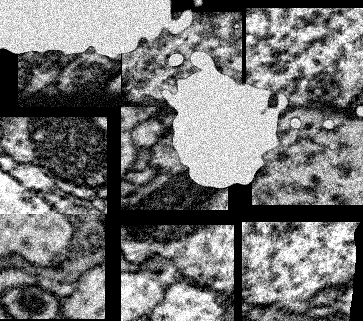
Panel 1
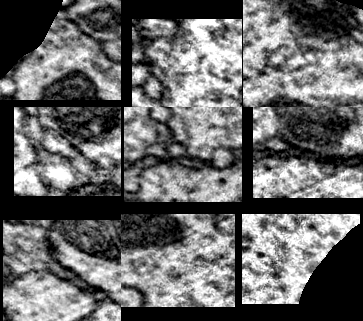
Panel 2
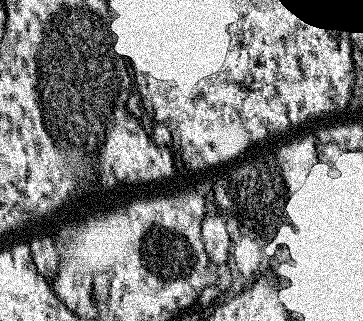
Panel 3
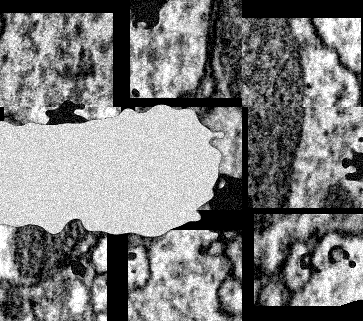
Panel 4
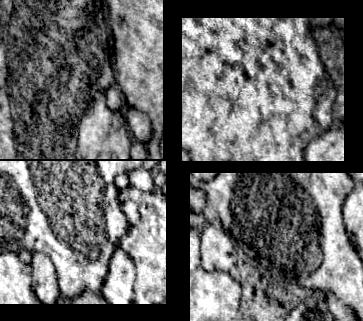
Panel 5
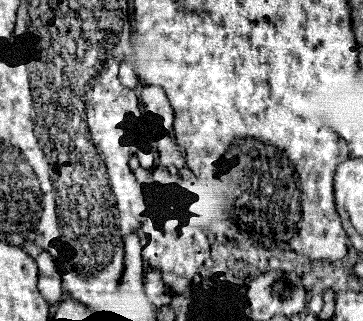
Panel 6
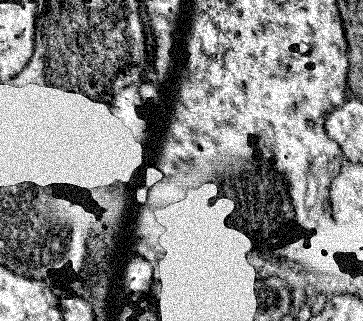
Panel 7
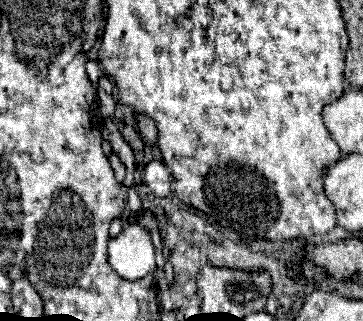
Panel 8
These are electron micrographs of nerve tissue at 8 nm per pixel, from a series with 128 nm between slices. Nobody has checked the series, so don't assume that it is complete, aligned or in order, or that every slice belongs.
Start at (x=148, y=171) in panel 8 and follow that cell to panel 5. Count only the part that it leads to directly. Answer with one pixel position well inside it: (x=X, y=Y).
(x=217, y=254)

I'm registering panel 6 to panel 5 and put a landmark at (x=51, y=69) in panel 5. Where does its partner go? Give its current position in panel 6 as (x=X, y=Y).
(x=68, y=40)

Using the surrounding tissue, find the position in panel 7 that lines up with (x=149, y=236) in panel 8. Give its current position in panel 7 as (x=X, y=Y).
(x=151, y=246)

